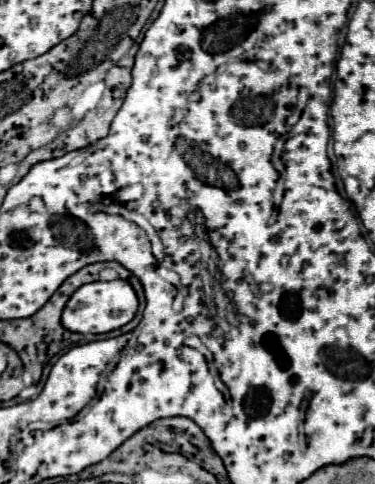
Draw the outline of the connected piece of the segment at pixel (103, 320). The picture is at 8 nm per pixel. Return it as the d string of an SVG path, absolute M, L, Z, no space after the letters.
M124 279L92 281L72 293L62 313L62 325L68 331L76 333L108 333L126 325L134 317L136 309L138 309L138 297L128 281Z

